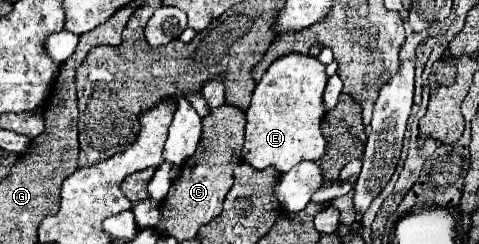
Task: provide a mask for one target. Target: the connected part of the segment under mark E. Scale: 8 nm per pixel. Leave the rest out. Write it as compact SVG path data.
M287 54L277 58L261 78L261 82L253 90L251 106L247 108L247 124L245 124L245 144L241 148L241 158L249 166L257 170L265 170L267 166L277 168L281 174L289 172L303 160L319 160L325 154L325 138L321 134L321 120L325 114L323 92L327 86L329 76L325 74L325 64L319 62L315 56L301 56L301 54Z

